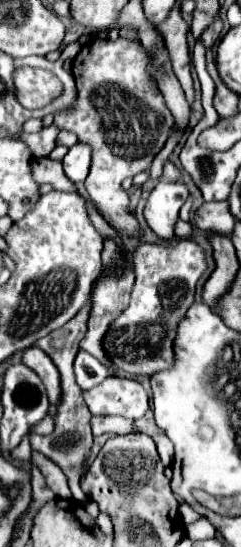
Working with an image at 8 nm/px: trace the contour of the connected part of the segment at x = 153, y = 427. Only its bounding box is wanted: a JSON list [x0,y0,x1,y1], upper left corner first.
[135,406,161,435]

